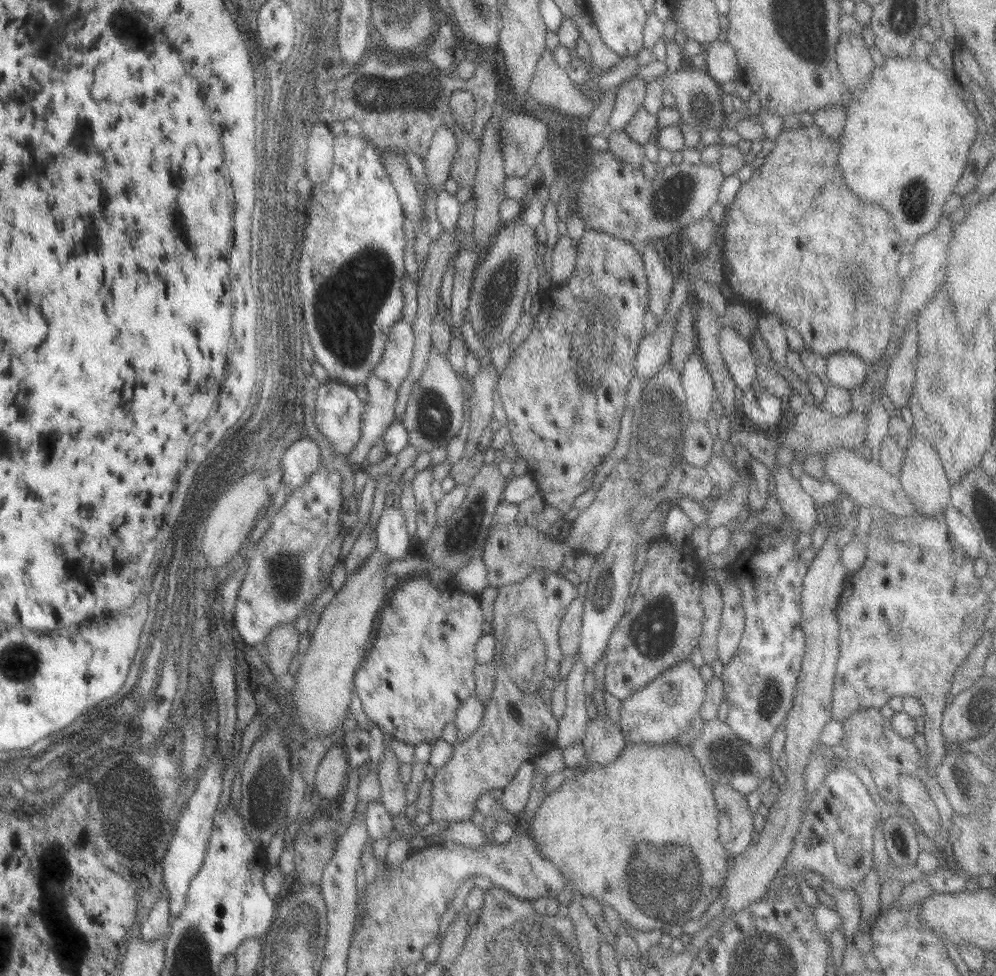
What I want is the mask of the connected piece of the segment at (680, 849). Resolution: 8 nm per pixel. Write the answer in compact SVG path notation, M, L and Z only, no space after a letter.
M674 741L661 745L625 743L625 746L618 752L618 758L606 766L590 764L575 777L565 778L557 789L544 796L533 816L525 821L529 837L533 839L537 853L555 865L561 872L561 876L571 882L573 889L577 890L581 896L591 896L599 904L609 906L613 912L617 912L621 922L625 922L631 929L642 933L656 929L665 931L669 926L679 925L681 927L687 920L698 920L707 910L707 906L718 897L727 874L725 862L727 855L717 836L717 807L712 786L707 783L701 766L692 756L689 747L677 745Z

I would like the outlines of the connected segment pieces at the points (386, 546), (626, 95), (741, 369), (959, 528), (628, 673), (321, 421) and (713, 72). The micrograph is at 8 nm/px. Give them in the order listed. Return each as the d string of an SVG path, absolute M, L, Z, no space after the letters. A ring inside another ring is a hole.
M397 502L383 508L375 524L376 548L388 560L401 560L411 554L413 542L408 538L405 521Z
M635 78L625 80L615 88L613 96L613 108L611 109L606 133L624 131L627 121L642 107L646 82Z
M726 327L718 335L717 347L734 385L744 391L756 380L755 364L748 341Z
M948 506L942 511L949 535L964 549L964 554L975 560L979 553L978 537L972 524L955 508Z
M659 534L650 544L631 609L616 622L605 646L603 688L619 701L675 663L688 660L689 653L699 646L703 617L699 596L701 576L690 568L691 548L671 547Z
M330 380L328 382L319 383L314 399L313 422L315 428L329 442L328 451L333 455L348 456L349 451L355 447L355 443L359 442L361 434L361 411L363 411L364 401L360 400L352 387L343 385L341 382Z
M715 40L704 45L705 73L716 83L733 81L739 74L738 61L729 44Z

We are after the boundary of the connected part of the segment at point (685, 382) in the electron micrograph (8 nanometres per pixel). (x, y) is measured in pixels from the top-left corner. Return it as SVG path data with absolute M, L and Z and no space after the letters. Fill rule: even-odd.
M691 353L681 369L680 376L689 421L706 422L711 411L711 403L716 396L711 380L700 356Z

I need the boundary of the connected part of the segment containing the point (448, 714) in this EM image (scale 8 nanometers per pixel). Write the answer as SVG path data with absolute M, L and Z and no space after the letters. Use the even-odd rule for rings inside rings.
M425 573L416 580L400 581L388 592L375 628L375 640L370 642L352 682L353 695L358 698L364 715L381 733L408 745L431 743L440 738L445 724L454 720L459 705L475 690L474 647L479 636L484 634L479 605L475 596L463 594L457 588L439 591Z

